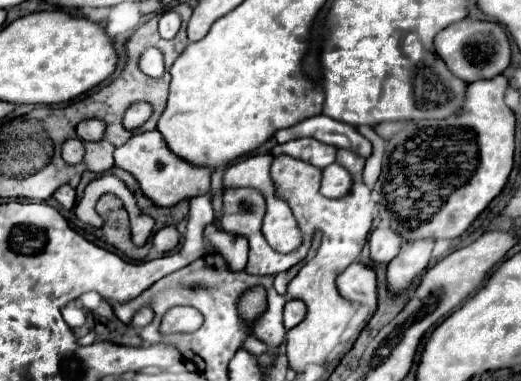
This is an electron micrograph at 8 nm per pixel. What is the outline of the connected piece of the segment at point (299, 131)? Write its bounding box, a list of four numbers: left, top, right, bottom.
[273,114,373,158]

